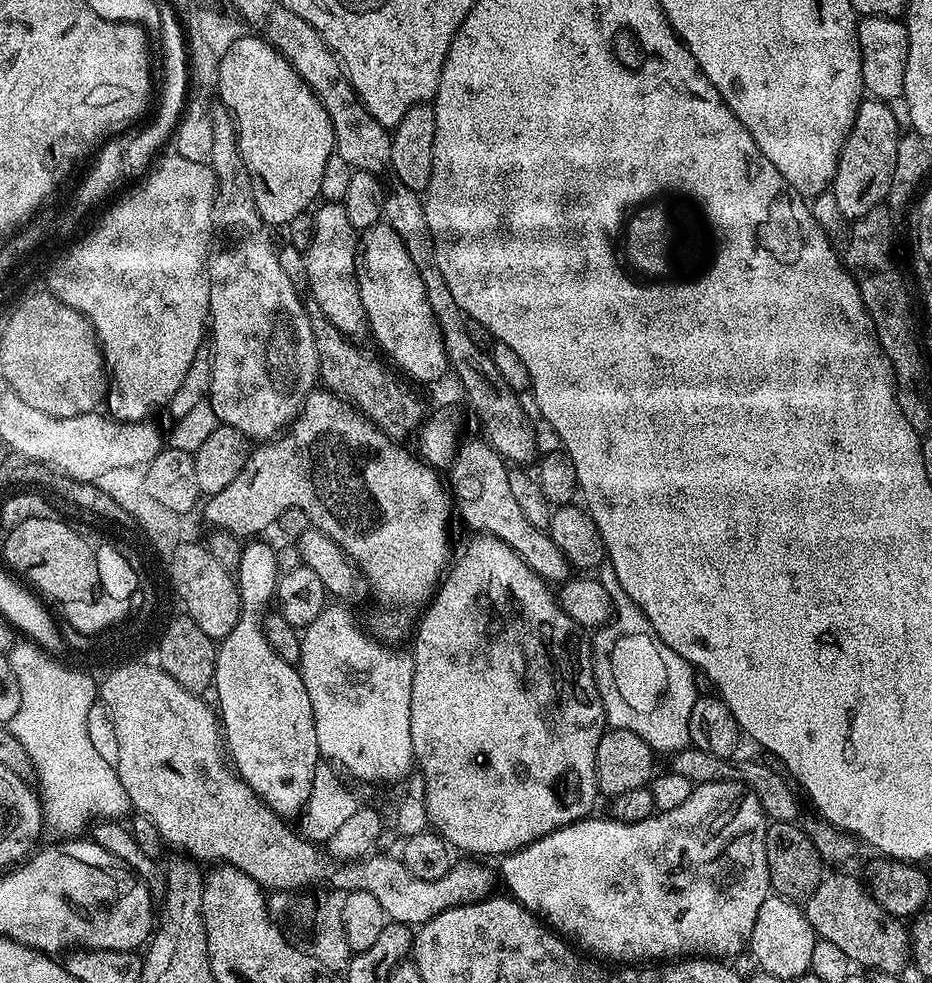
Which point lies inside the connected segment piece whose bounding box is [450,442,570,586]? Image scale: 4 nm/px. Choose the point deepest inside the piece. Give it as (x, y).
(482, 497)

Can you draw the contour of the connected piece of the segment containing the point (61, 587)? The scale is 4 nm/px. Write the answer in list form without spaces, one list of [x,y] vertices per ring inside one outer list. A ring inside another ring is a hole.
[[[39,518],[22,522],[8,541],[8,557],[9,563],[16,564],[29,578],[31,587],[41,597],[49,596],[49,601],[78,600],[88,595],[88,562],[91,552],[88,552],[83,534],[79,531],[76,533],[66,520],[61,524]]]

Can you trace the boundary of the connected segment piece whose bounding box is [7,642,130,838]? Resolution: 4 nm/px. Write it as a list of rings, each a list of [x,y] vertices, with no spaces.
[[[20,642],[7,653],[10,670],[14,670],[14,678],[18,678],[20,705],[10,721],[10,731],[14,738],[22,744],[28,755],[31,771],[36,774],[38,795],[42,809],[42,820],[57,832],[60,838],[76,838],[84,827],[93,822],[116,822],[130,812],[128,795],[122,790],[122,782],[118,782],[115,767],[94,746],[88,733],[88,715],[91,702],[88,700],[88,683],[85,675],[76,673],[76,668],[67,668],[59,664],[55,655],[49,654],[33,642]]]

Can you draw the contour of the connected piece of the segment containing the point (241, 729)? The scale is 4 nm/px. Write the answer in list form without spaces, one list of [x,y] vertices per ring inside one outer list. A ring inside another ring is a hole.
[[[248,610],[241,611],[234,630],[230,630],[230,634],[219,641],[216,650],[215,692],[220,699],[218,712],[222,717],[226,752],[240,779],[246,781],[250,790],[254,790],[254,794],[271,812],[276,812],[281,818],[296,815],[299,817],[310,798],[316,765],[322,760],[314,730],[314,712],[310,706],[310,696],[306,694],[306,686],[300,677],[299,667],[288,664],[278,658],[274,650],[270,650],[259,615],[256,617]]]

